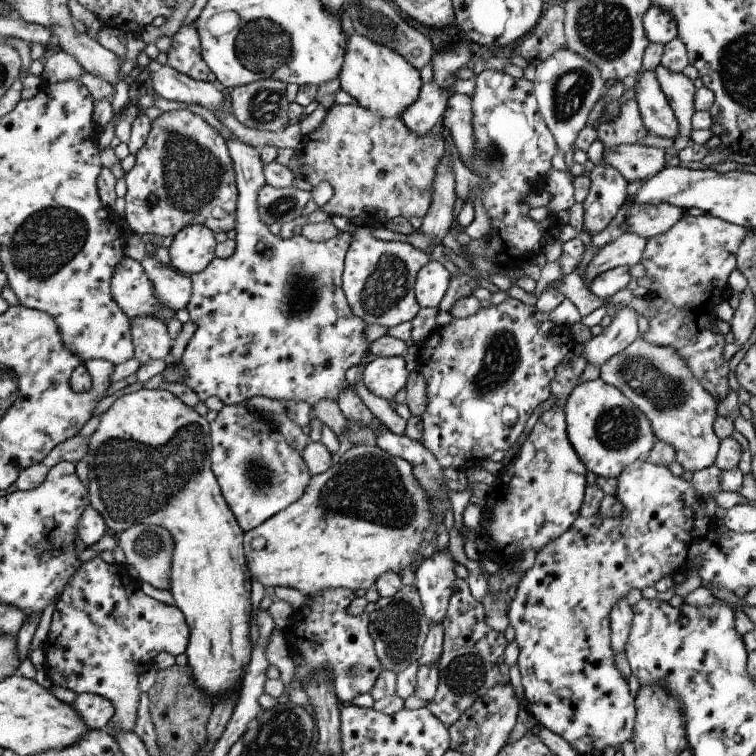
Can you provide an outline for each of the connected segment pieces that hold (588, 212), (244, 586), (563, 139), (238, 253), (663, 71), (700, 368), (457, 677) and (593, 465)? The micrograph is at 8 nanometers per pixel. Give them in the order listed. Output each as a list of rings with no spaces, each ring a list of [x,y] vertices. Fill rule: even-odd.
[[[595,166],[588,175],[591,180],[589,195],[584,200],[583,230],[593,236],[604,230],[620,207],[626,202],[629,182],[613,166]]]
[[[139,389],[137,392],[118,398],[105,413],[102,413],[97,430],[89,438],[88,450],[83,460],[90,466],[90,488],[88,489],[90,505],[102,515],[111,534],[117,535],[138,523],[150,523],[151,525],[164,527],[175,540],[169,591],[176,601],[176,607],[182,611],[186,624],[189,626],[189,641],[186,649],[187,665],[193,672],[193,683],[203,693],[213,697],[213,702],[216,704],[216,700],[222,699],[223,695],[227,694],[227,691],[235,690],[239,681],[242,680],[245,668],[251,661],[251,652],[254,645],[250,641],[250,625],[254,621],[255,611],[252,609],[252,602],[250,601],[251,578],[249,577],[247,560],[243,552],[244,532],[223,497],[217,478],[211,469],[213,444],[211,443],[209,424],[195,409],[186,406],[181,399],[178,399],[170,391],[165,389]]]
[[[568,48],[557,50],[535,67],[536,76],[533,83],[537,107],[554,135],[557,146],[564,152],[565,166],[570,171],[574,161],[574,151],[570,150],[570,147],[575,144],[578,133],[589,124],[588,114],[601,98],[606,81],[602,78],[598,66]]]
[[[236,137],[225,139],[228,152],[233,160],[233,167],[235,170],[235,183],[238,189],[237,198],[237,209],[236,209],[236,250],[232,256],[227,259],[221,259],[216,257],[210,264],[199,273],[191,274],[193,284],[193,291],[190,302],[187,304],[187,309],[190,314],[190,318],[196,323],[196,331],[187,344],[185,351],[181,358],[181,363],[175,364],[172,362],[168,364],[162,376],[166,382],[179,382],[185,384],[198,395],[200,401],[204,402],[208,400],[210,396],[218,396],[222,400],[224,405],[238,405],[245,399],[251,397],[263,396],[274,400],[303,400],[308,402],[311,406],[315,406],[318,401],[332,399],[337,402],[337,398],[341,393],[342,389],[346,387],[352,387],[355,392],[354,386],[349,385],[346,382],[344,373],[351,366],[356,366],[361,363],[367,364],[372,357],[369,352],[369,344],[365,339],[363,330],[366,328],[366,322],[359,316],[356,316],[350,305],[347,303],[345,292],[343,289],[343,268],[345,265],[345,254],[349,249],[350,243],[352,242],[353,236],[344,231],[334,236],[334,238],[322,241],[321,243],[308,240],[302,235],[294,235],[290,239],[284,239],[280,235],[274,235],[268,229],[268,227],[260,220],[258,205],[257,205],[257,194],[260,188],[267,182],[263,173],[263,162],[261,159],[260,151],[255,146],[247,145],[242,140]]]
[[[662,64],[654,72],[679,124],[679,133],[673,138],[672,151],[681,151],[688,142],[686,136],[691,133],[691,116],[695,112],[694,94],[697,89],[683,72],[668,70]]]
[[[710,213],[699,217],[687,214],[672,228],[648,239],[641,258],[646,276],[654,278],[649,300],[658,310],[650,321],[648,333],[642,337],[655,345],[674,347],[718,404],[729,392],[730,371],[729,361],[722,356],[725,338],[712,332],[710,323],[718,319],[717,304],[727,300],[731,292],[728,276],[737,268],[736,253],[747,230],[750,229]]]
[[[456,579],[453,595],[441,622],[443,624],[443,651],[439,658],[439,683],[435,695],[426,707],[442,721],[450,726],[462,713],[487,690],[500,683],[510,683],[509,666],[504,663],[503,652],[508,642],[504,633],[494,630],[486,624],[485,610],[482,603],[476,600],[468,581]]]
[[[600,377],[574,387],[565,402],[568,438],[582,464],[597,477],[616,478],[628,465],[647,456],[657,440],[646,415],[618,387],[606,384]]]

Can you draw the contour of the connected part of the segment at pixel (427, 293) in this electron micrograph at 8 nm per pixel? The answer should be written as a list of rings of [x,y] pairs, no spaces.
[[[428,261],[415,280],[415,295],[421,308],[438,308],[448,290],[451,275],[439,261]]]

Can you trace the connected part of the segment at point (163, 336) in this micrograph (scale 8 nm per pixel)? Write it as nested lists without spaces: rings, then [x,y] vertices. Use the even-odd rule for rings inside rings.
[[[152,316],[132,319],[131,337],[141,367],[149,360],[168,358],[173,345],[166,324]]]

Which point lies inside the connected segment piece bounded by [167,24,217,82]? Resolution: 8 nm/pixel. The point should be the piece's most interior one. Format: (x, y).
(184, 55)

